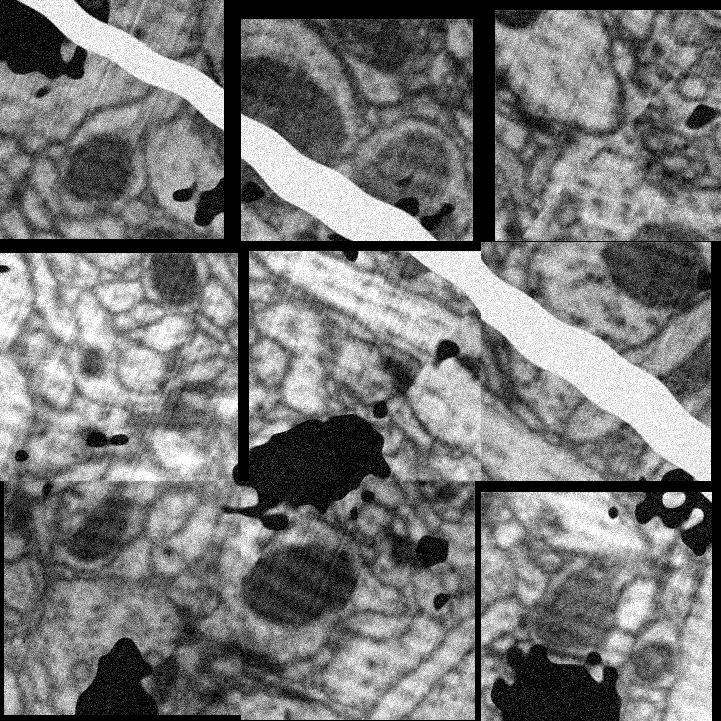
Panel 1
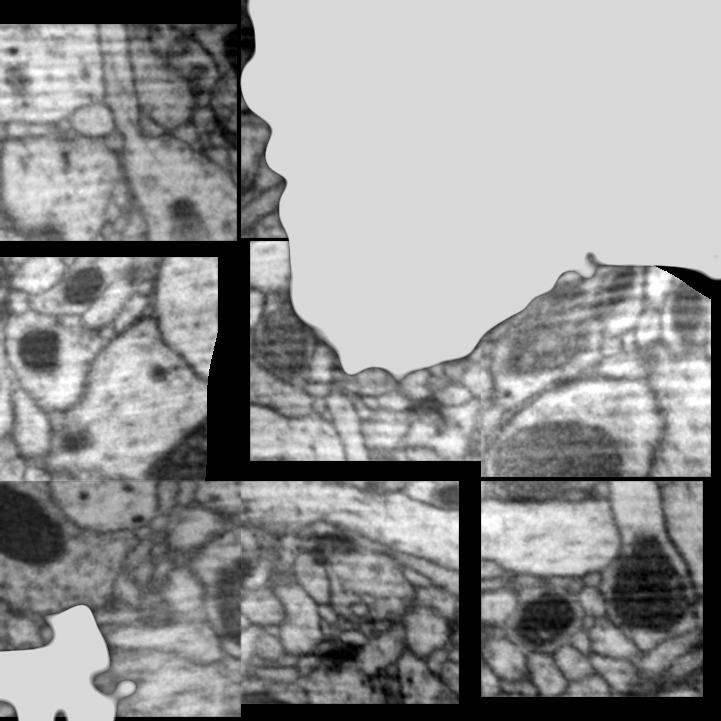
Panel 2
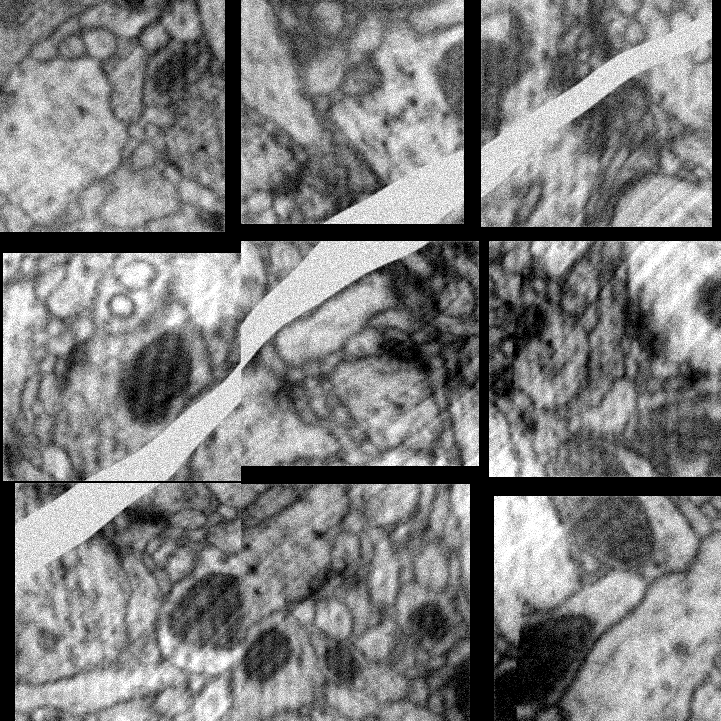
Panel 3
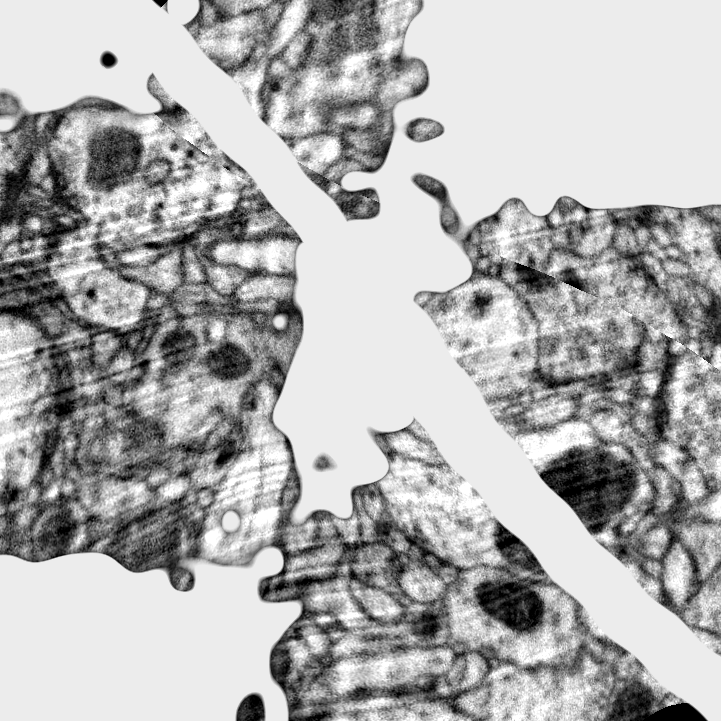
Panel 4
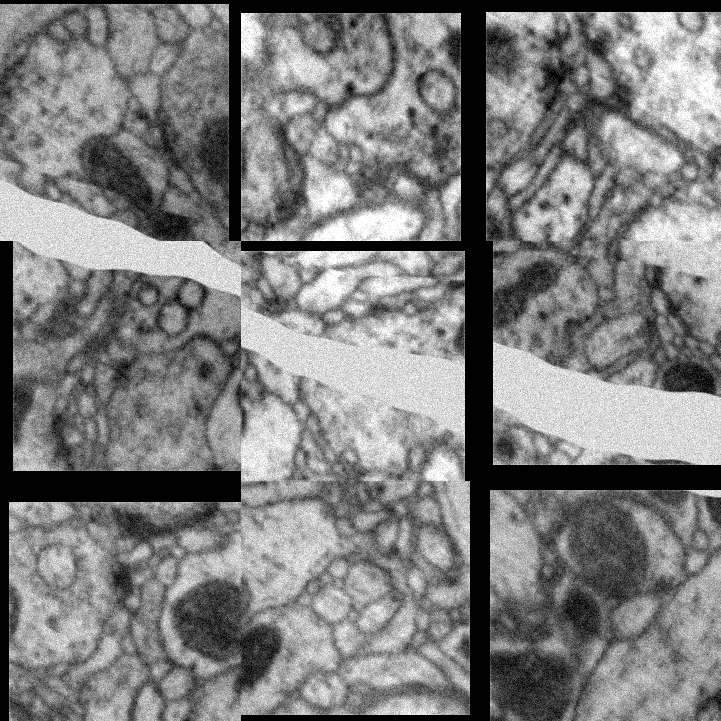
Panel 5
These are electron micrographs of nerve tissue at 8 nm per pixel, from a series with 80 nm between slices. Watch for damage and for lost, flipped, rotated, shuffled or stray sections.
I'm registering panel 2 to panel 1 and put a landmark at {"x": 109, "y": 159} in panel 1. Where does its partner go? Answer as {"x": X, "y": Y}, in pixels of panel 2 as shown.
{"x": 648, "y": 582}

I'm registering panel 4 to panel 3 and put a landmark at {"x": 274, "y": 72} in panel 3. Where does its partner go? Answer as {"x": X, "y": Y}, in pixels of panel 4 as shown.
{"x": 388, "y": 83}

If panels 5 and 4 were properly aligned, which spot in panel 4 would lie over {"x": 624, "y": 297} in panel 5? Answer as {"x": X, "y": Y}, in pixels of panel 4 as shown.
{"x": 102, "y": 407}

